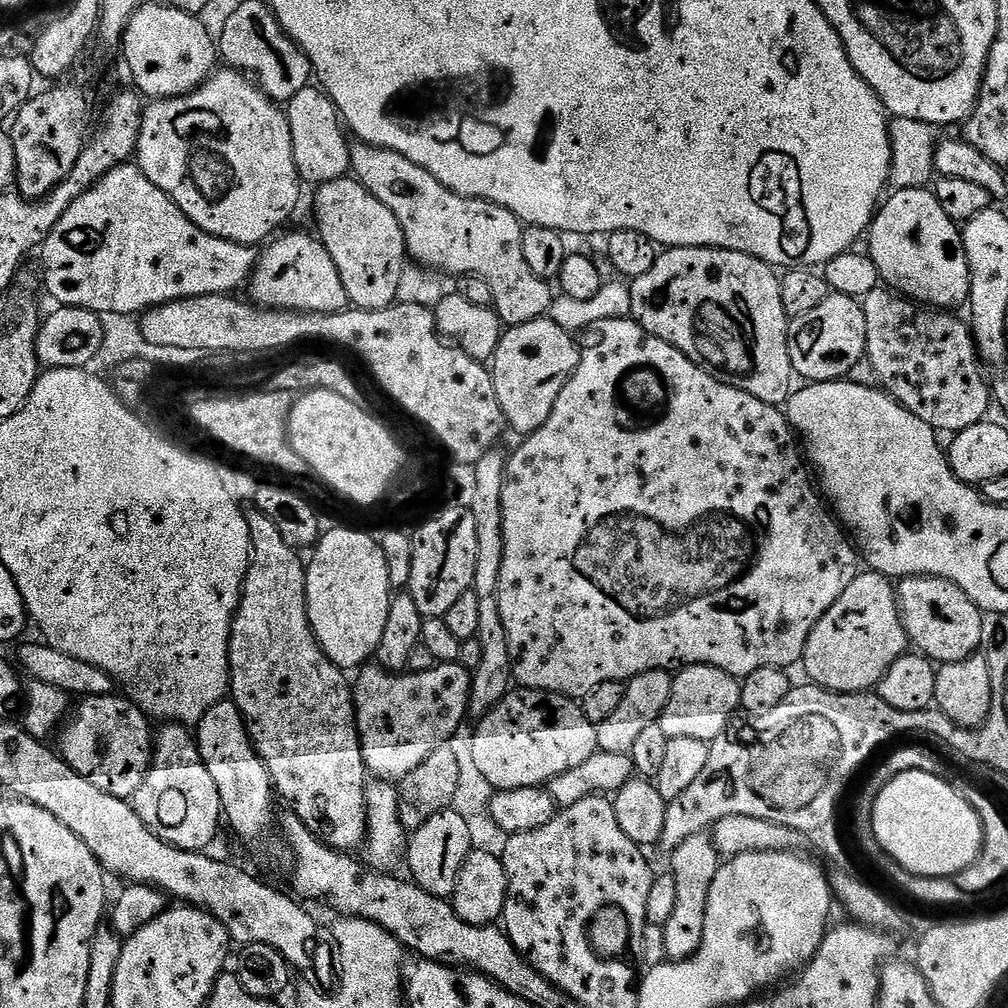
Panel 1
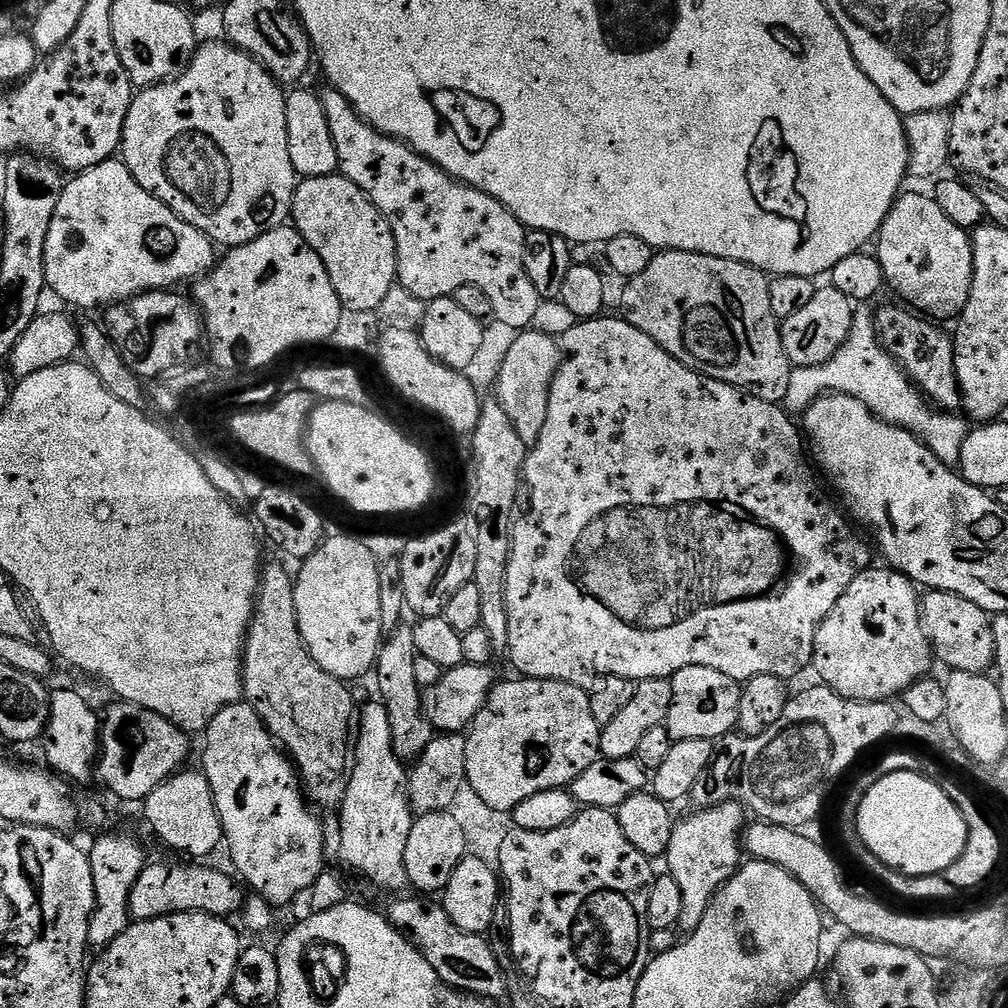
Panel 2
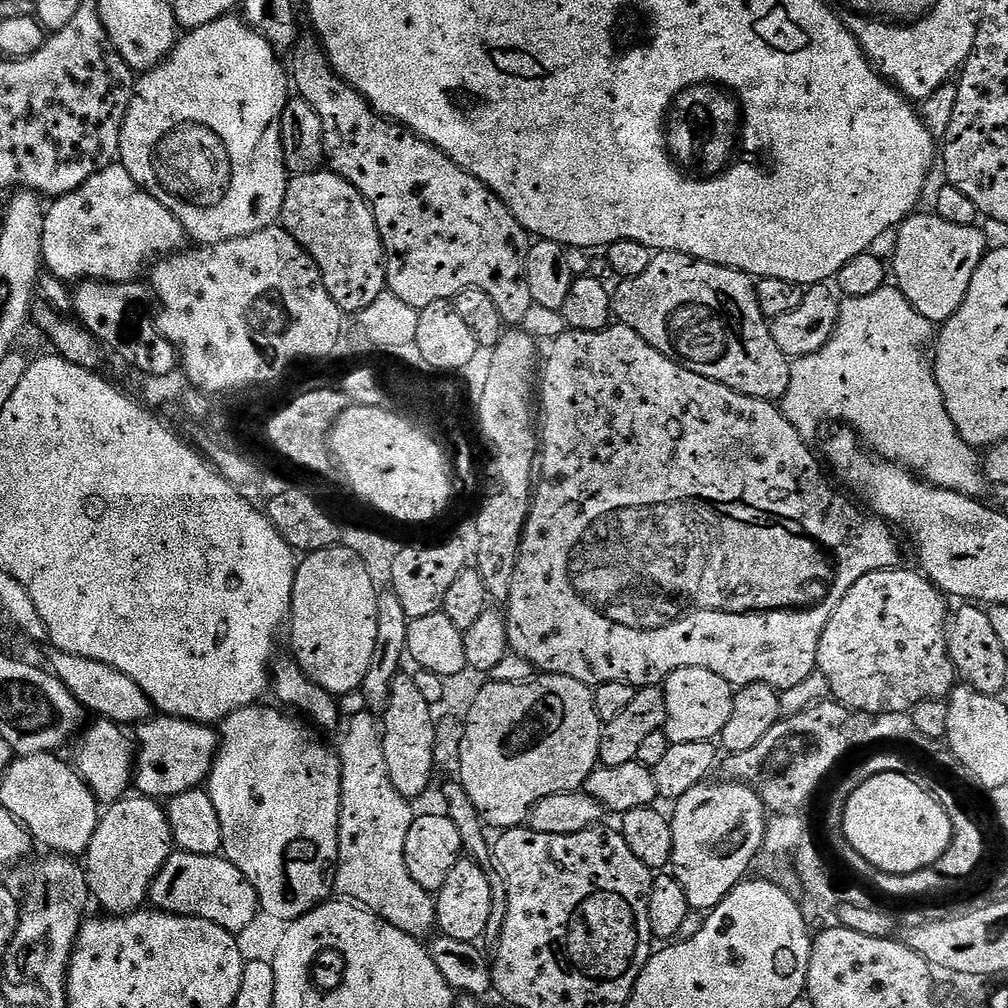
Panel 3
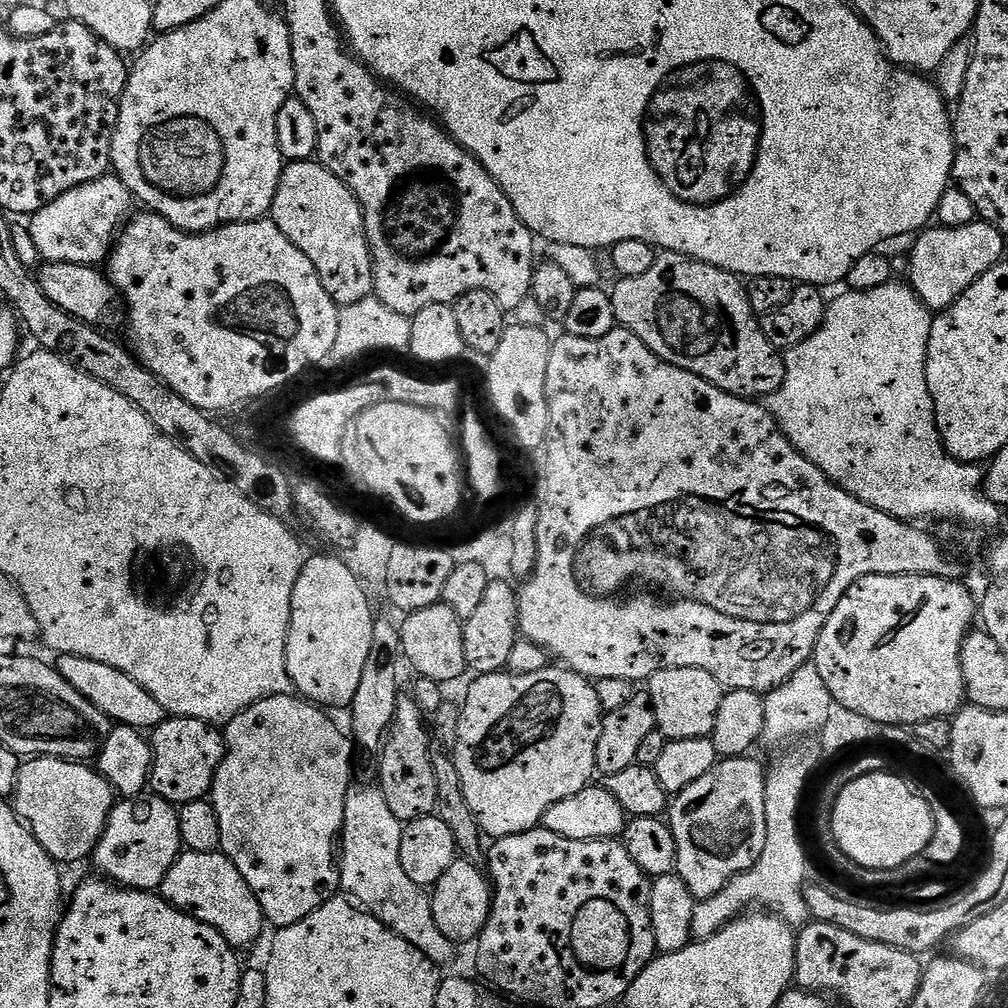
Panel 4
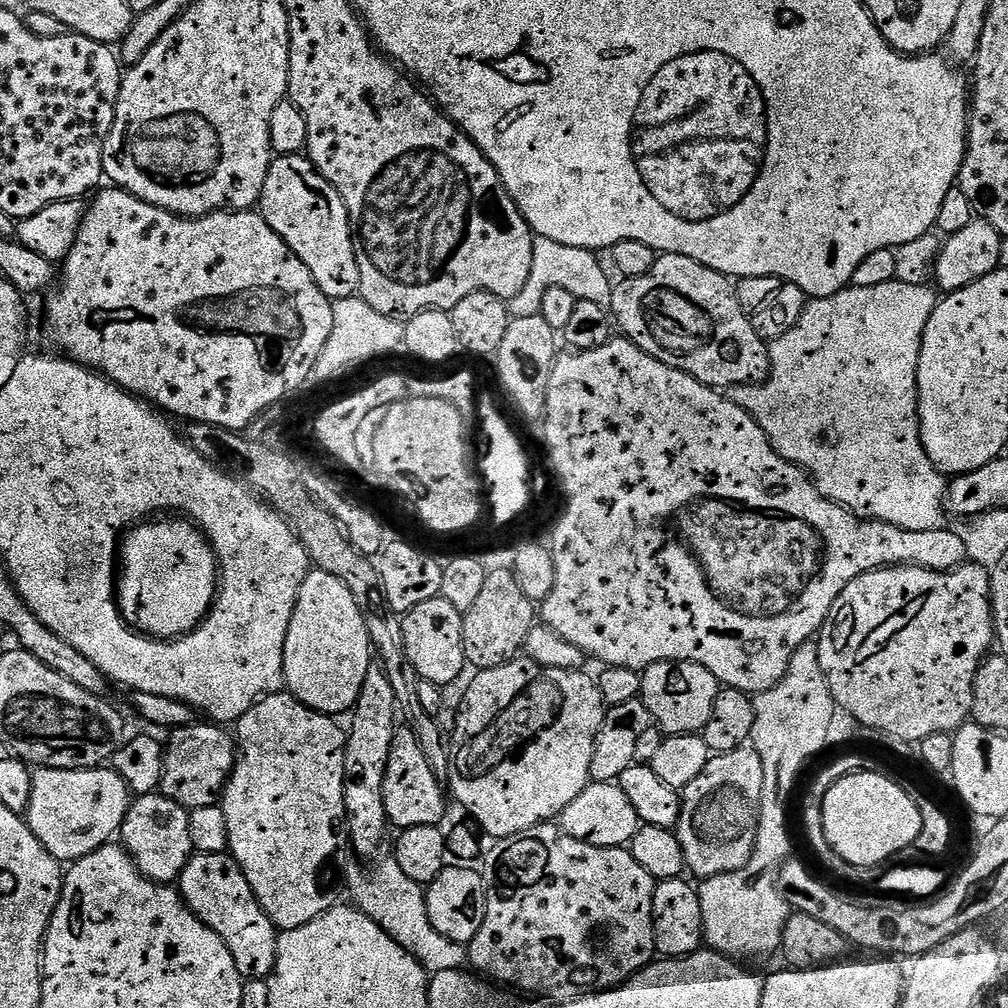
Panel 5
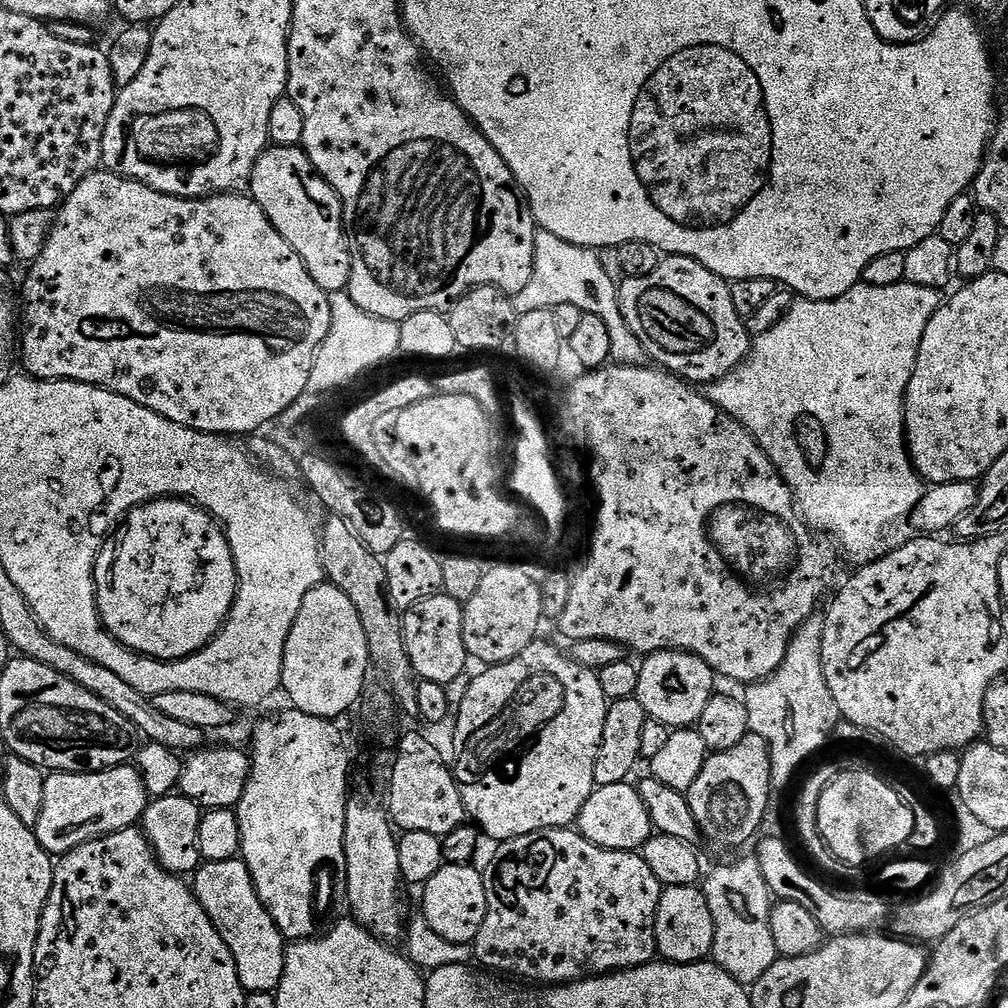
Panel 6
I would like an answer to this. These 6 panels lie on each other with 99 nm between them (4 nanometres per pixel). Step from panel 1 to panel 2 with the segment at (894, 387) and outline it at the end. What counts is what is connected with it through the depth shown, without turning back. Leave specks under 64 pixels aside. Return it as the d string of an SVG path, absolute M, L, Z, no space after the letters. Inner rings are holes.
M888 304L885 308L876 308L874 312L874 319L876 322L876 338L883 344L886 351L891 354L893 360L896 361L897 364L900 365L900 371L906 373L908 375L908 379L912 381L913 384L916 385L916 388L922 395L925 400L928 401L929 404L932 405L933 408L937 410L956 410L961 407L962 397L960 395L960 383L958 382L958 378L956 377L956 367L954 366L954 340L951 335L948 336L943 332L941 325L939 323L933 322L931 319L925 318L923 315L917 314L915 311L909 310L907 307L899 306L900 308L895 308L894 305Z

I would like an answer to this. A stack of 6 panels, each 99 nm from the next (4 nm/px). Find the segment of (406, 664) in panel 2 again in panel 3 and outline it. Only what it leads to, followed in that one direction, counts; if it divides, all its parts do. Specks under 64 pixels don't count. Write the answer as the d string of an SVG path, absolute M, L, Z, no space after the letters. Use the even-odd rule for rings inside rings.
M397 674L388 687L388 702L383 705L382 737L387 773L394 789L409 802L416 799L428 788L432 780L432 770L436 766L434 758L434 736L437 721L432 716L433 705L422 698L415 679L411 675Z

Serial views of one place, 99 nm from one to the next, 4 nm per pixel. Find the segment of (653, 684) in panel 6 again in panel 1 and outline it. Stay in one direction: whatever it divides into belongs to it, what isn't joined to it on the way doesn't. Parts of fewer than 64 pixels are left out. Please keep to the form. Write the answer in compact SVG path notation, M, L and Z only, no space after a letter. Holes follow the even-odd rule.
M709 664L684 666L675 673L672 693L666 710L658 723L669 740L674 738L698 738L713 741L733 723L735 712L740 708L741 681Z

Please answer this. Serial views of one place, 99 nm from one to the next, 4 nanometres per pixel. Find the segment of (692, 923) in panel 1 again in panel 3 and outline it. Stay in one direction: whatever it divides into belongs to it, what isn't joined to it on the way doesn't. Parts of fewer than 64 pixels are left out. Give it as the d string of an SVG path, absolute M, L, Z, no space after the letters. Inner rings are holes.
M724 778L721 784L712 784L713 782L705 782L694 786L694 790L690 790L681 800L675 801L673 812L670 812L672 821L672 833L674 834L674 850L672 851L672 862L670 872L676 877L677 882L682 886L682 890L686 890L686 902L689 909L701 914L707 914L713 908L718 907L728 895L740 885L741 880L749 875L748 867L752 864L752 859L761 855L764 847L764 829L766 827L766 809L762 801L758 798L758 794L749 784L739 783L731 778Z

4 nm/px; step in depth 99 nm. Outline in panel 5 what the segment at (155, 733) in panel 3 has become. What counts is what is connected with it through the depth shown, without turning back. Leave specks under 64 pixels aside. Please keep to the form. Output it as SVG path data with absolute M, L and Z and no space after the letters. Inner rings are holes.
M193 722L185 728L171 729L172 736L164 748L164 773L159 791L189 810L217 806L224 788L236 768L238 749L233 733L215 722Z

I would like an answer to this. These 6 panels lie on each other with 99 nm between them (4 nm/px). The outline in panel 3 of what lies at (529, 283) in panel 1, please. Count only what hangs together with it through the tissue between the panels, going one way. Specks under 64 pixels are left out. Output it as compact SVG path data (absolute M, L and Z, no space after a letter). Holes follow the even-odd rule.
M301 39L291 53L291 56L293 56L292 64L290 60L290 80L295 91L296 88L300 91L297 92L299 99L310 102L310 106L314 106L314 114L318 114L318 118L322 118L324 154L327 167L346 182L350 182L350 186L354 186L354 190L358 190L358 194L362 194L362 198L370 206L370 210L374 214L374 222L378 222L378 234L382 238L384 258L388 265L387 291L392 292L398 298L402 298L402 302L406 302L406 306L414 306L419 310L430 306L430 302L451 301L463 288L477 288L486 294L490 294L490 298L494 298L494 306L498 306L498 314L502 314L505 325L523 325L526 314L530 311L532 305L532 287L526 282L526 258L530 247L528 229L523 228L516 221L516 216L504 205L503 200L498 199L482 181L474 178L474 174L462 170L462 166L454 163L446 153L435 148L433 144L428 144L425 140L417 138L409 128L405 128L404 125L398 124L396 121L381 116L380 113L374 111L361 92L357 92L355 88L350 87L349 84L336 75L335 70L332 69L331 64L328 62L328 57L324 55L323 47L315 39L312 40Z

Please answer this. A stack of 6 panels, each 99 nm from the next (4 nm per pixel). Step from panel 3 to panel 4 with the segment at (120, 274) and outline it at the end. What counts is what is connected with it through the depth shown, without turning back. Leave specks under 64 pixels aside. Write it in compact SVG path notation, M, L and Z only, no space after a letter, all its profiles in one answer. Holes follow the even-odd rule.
M115 174L78 186L54 198L54 202L31 217L30 229L34 245L48 262L103 265L114 247L118 233L133 211L132 204L132 191Z

